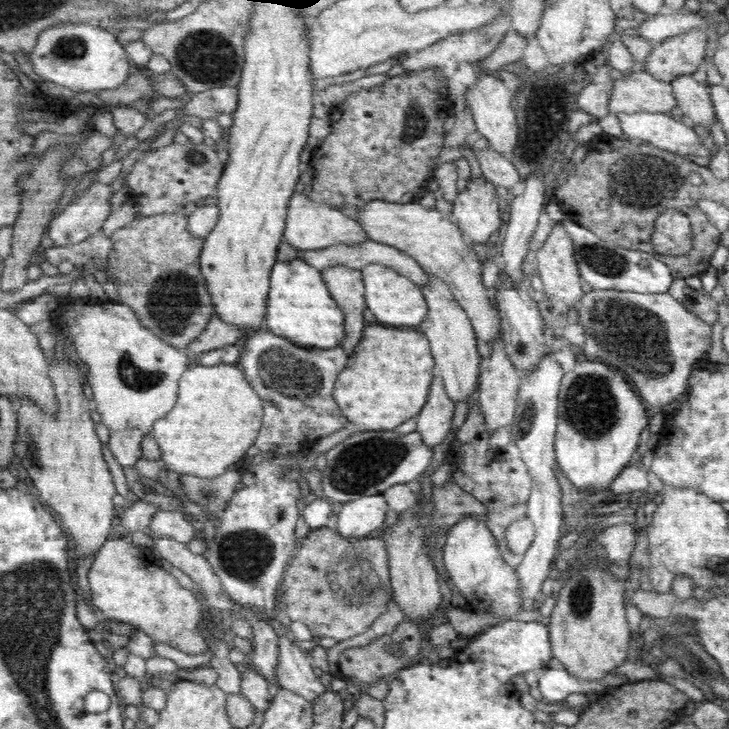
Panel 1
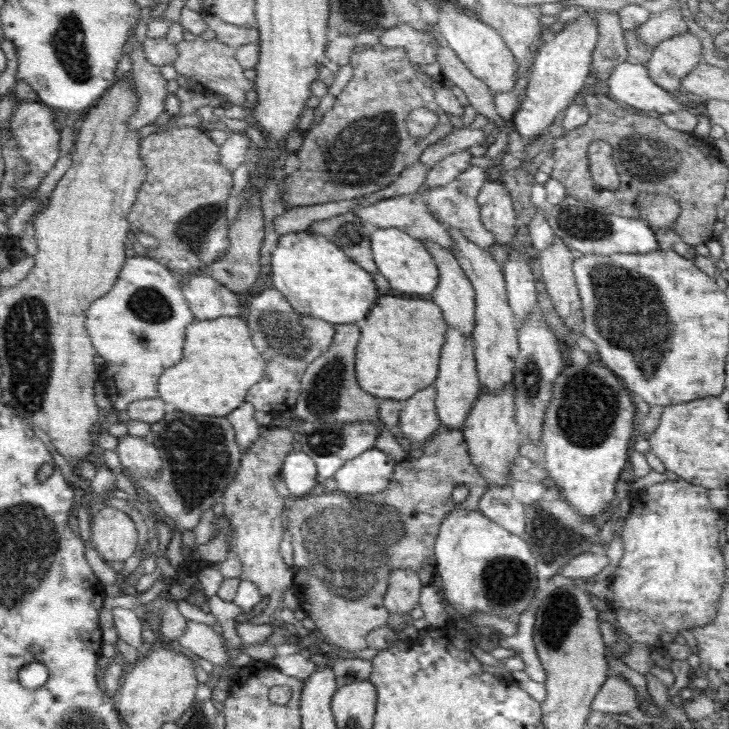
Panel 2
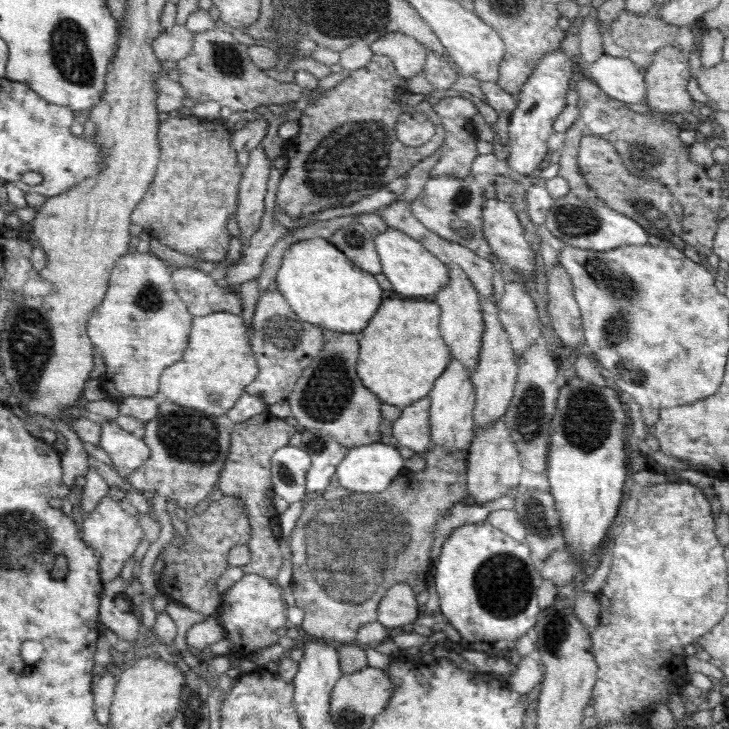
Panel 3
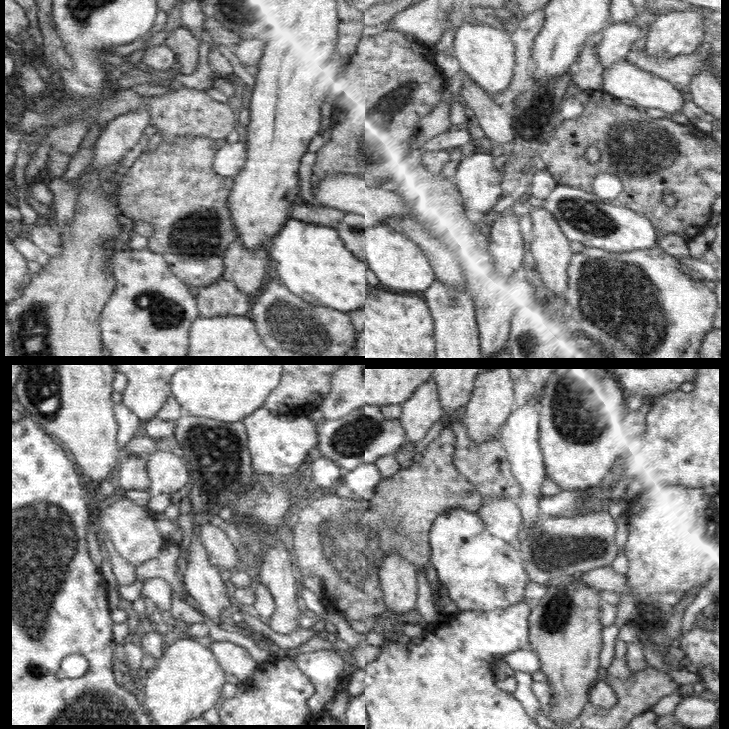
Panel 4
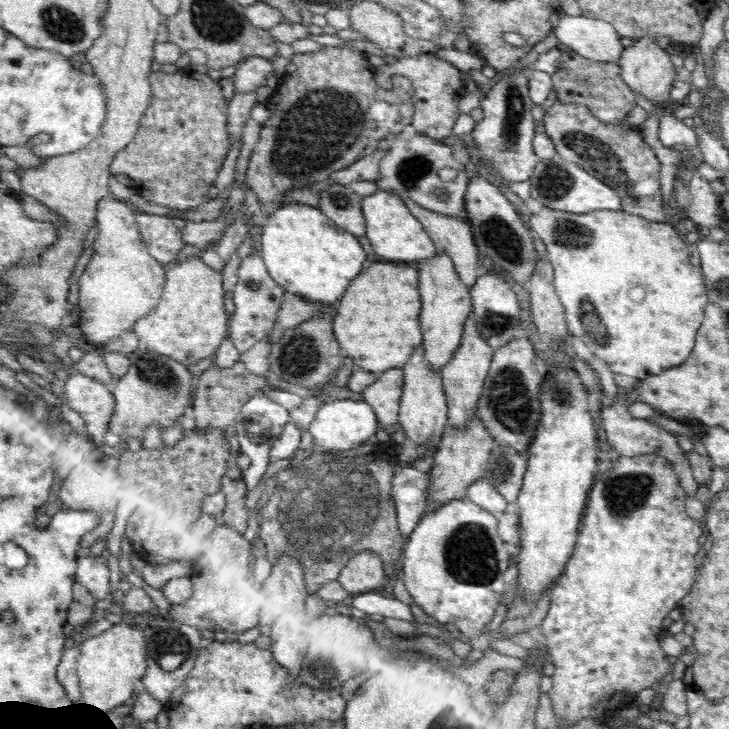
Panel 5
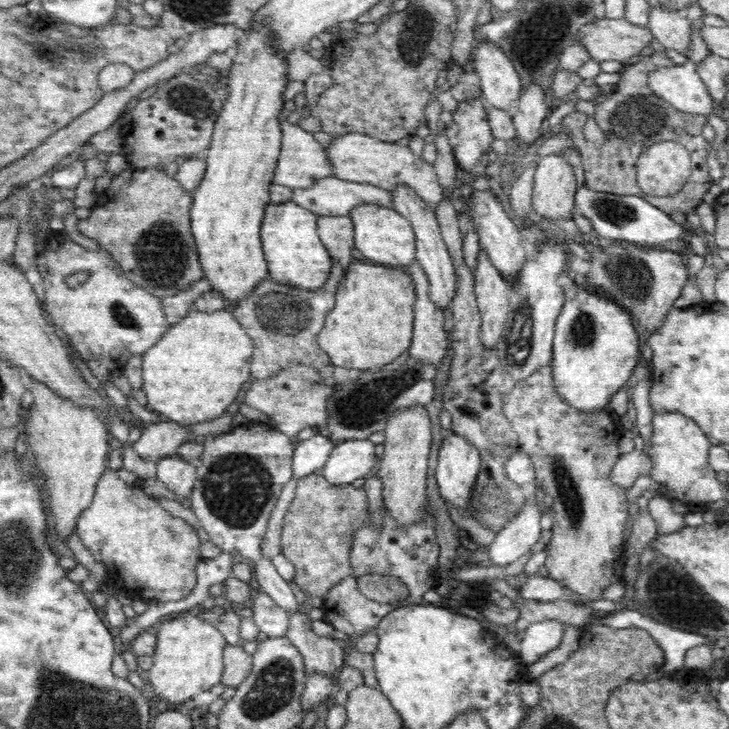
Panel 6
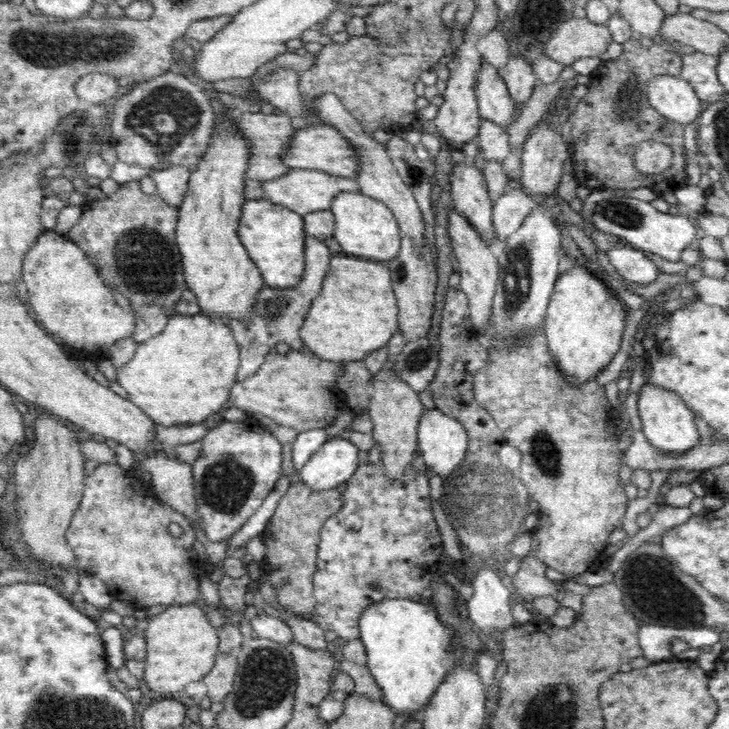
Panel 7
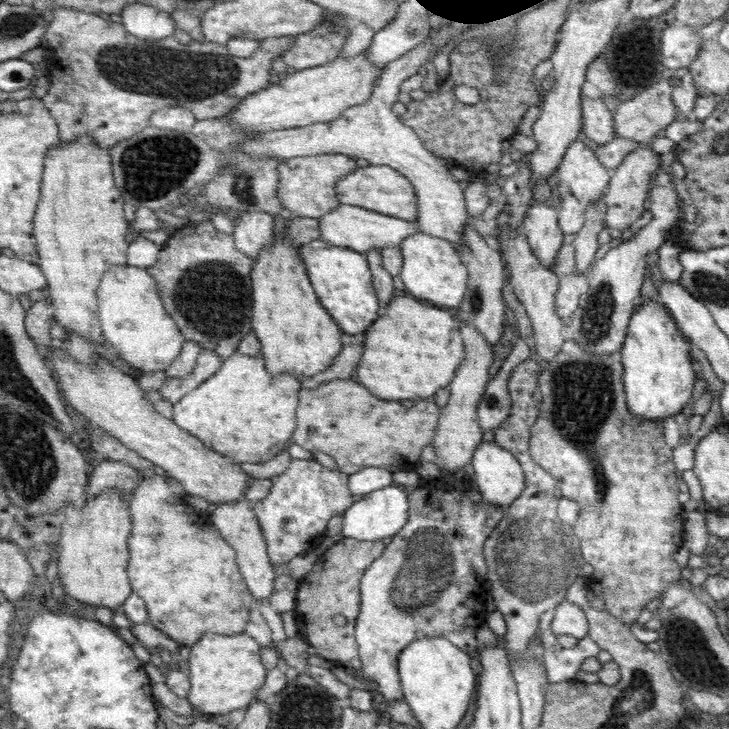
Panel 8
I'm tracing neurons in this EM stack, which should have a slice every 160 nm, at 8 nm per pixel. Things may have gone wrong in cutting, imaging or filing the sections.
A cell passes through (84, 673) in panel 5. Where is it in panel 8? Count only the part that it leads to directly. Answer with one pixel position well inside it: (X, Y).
(226, 672)

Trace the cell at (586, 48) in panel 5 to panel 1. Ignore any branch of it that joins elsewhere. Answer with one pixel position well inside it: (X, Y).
(663, 130)

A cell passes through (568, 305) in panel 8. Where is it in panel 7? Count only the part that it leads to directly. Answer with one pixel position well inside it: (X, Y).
(515, 205)

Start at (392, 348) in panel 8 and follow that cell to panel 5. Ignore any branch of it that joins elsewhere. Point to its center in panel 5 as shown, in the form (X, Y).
(378, 324)

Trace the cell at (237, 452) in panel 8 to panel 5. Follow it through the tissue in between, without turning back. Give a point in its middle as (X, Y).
(189, 324)

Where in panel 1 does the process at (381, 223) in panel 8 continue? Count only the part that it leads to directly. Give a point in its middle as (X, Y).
(358, 258)

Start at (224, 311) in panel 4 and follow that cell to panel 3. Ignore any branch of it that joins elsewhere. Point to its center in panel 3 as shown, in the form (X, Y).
(197, 289)

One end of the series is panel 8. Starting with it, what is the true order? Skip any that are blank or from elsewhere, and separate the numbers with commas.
8, 7, 6, 1, 4, 2, 3, 5

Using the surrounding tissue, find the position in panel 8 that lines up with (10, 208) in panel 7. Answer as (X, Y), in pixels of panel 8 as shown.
(84, 228)

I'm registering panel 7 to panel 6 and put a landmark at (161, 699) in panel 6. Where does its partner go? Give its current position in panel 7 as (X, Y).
(147, 697)

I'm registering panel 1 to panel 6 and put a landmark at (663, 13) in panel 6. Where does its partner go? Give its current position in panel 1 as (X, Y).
(672, 71)

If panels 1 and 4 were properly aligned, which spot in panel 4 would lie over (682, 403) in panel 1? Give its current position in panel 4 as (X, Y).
(669, 383)

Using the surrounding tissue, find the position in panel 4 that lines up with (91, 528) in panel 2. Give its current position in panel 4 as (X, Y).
(106, 528)

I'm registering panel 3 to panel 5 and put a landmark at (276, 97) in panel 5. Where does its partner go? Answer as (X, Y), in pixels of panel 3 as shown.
(293, 138)

